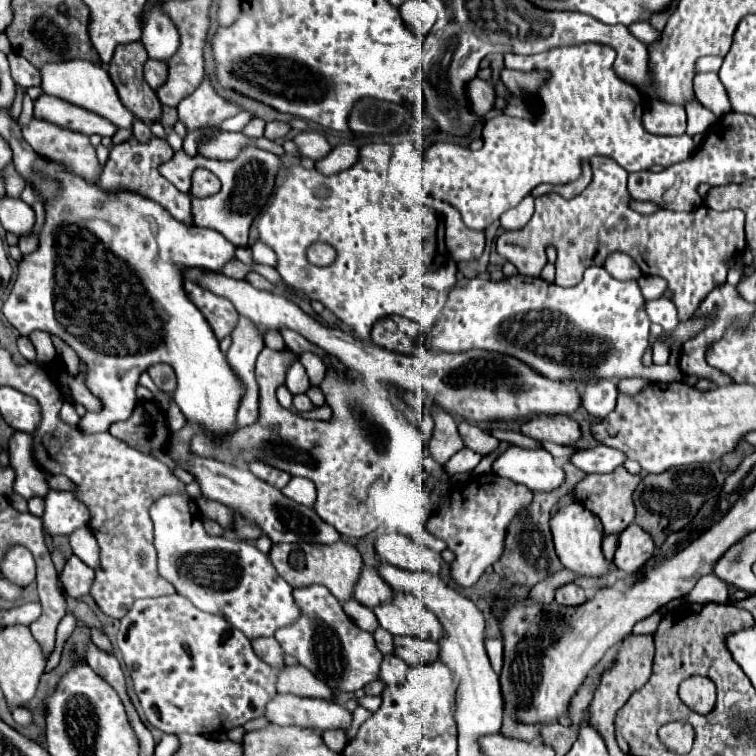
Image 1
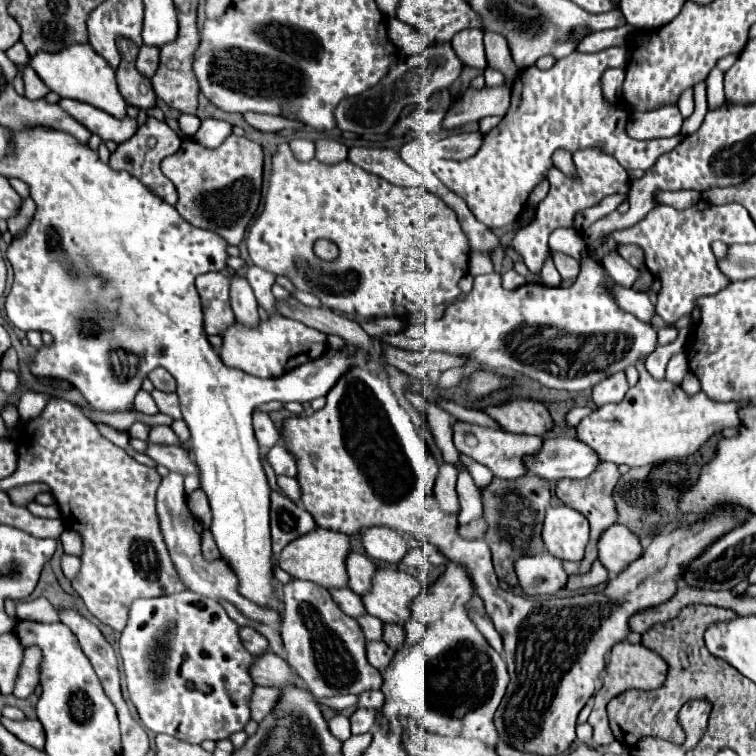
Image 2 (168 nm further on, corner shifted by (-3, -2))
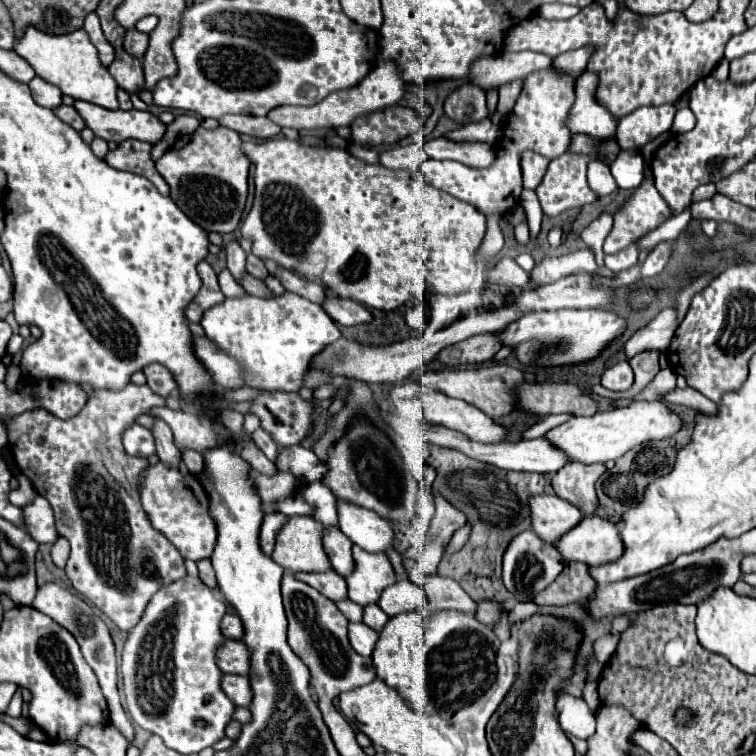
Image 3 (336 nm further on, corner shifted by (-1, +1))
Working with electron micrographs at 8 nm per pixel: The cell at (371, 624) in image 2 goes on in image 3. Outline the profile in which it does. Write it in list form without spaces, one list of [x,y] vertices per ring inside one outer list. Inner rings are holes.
[[[344,598],[344,600],[338,602],[336,606],[342,610],[342,614],[344,614],[350,622],[362,622],[362,606],[358,606],[356,602]]]

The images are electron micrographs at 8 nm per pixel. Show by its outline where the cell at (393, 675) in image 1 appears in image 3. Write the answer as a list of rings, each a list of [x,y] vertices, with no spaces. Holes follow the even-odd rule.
[[[350,622],[350,624],[348,624],[348,640],[350,640],[352,648],[354,648],[358,654],[370,656],[372,650],[374,650],[374,646],[376,646],[378,634],[376,634],[370,626],[366,626],[366,624],[362,624],[362,622],[358,622],[358,624]]]

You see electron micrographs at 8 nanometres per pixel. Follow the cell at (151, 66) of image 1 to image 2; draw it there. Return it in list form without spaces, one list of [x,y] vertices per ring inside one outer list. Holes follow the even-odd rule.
[[[142,45],[142,47],[140,47],[140,53],[138,53],[136,67],[138,67],[138,71],[140,71],[144,77],[152,77],[154,71],[160,67],[160,49]]]

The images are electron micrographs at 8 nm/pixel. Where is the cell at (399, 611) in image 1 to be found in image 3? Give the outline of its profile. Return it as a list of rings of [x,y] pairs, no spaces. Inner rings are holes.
[[[360,546],[352,548],[354,570],[346,576],[348,598],[360,606],[378,602],[382,590],[396,582],[394,568],[386,554],[372,554]]]

